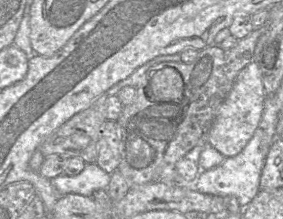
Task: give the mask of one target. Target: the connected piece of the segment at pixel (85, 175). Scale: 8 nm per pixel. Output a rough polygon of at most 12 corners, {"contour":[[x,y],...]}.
{"contour":[[94,162],[76,176],[50,181],[60,196],[92,197],[107,189],[111,174]]}

